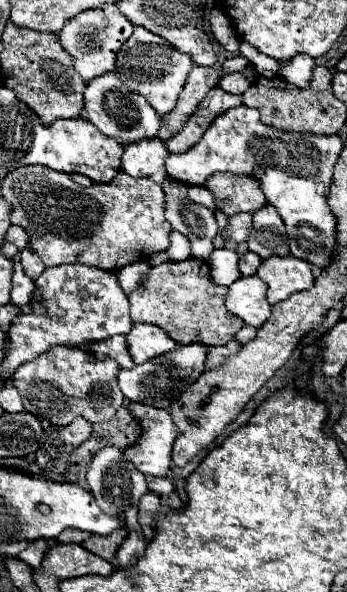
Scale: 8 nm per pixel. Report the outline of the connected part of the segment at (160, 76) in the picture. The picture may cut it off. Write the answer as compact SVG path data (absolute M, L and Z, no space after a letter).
M135 26L135 32L121 46L115 60L115 74L119 74L119 80L125 82L129 90L143 94L143 98L147 98L147 102L153 106L153 110L161 118L165 118L175 108L191 68L193 68L193 62L189 54L179 54L175 46L167 42L163 44L163 38L159 38L157 34L151 34L141 26Z

